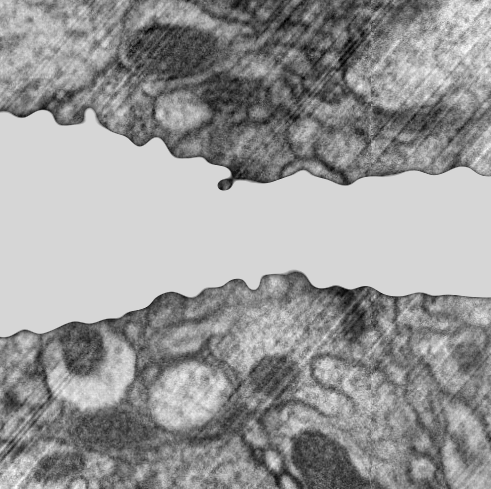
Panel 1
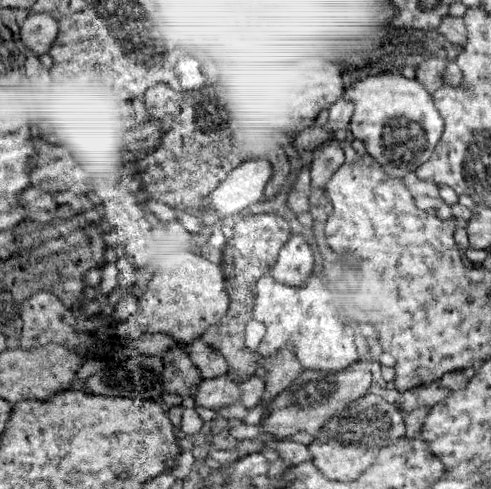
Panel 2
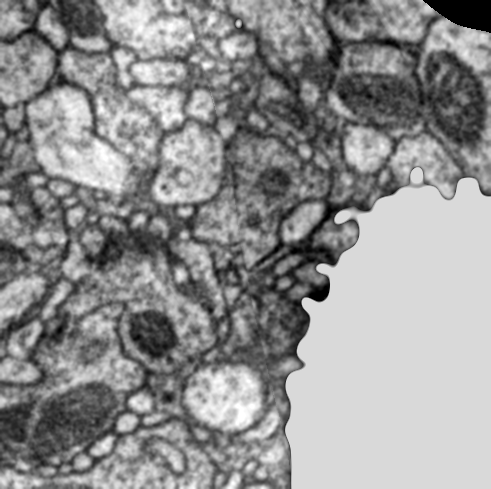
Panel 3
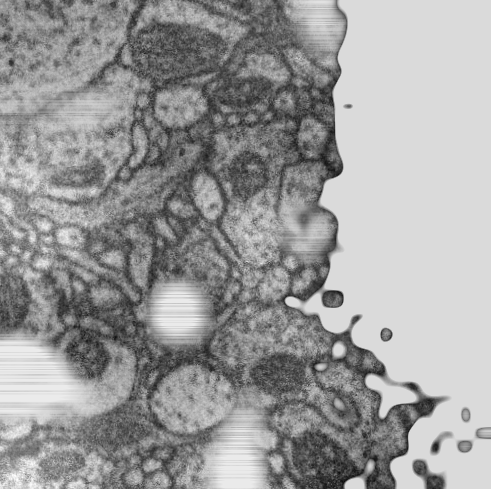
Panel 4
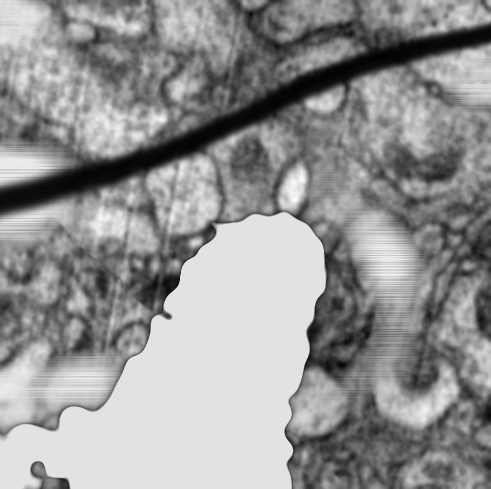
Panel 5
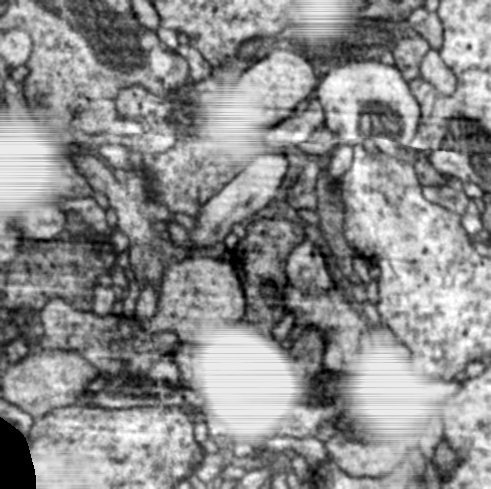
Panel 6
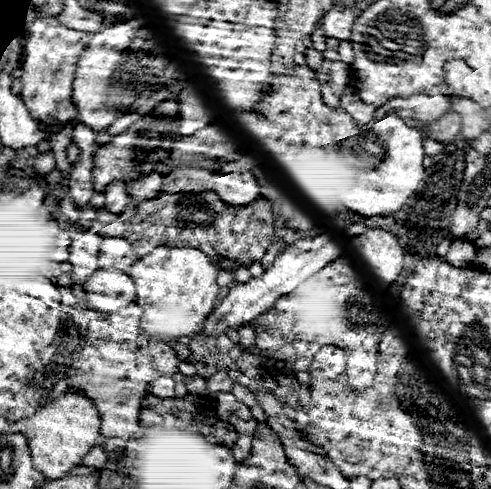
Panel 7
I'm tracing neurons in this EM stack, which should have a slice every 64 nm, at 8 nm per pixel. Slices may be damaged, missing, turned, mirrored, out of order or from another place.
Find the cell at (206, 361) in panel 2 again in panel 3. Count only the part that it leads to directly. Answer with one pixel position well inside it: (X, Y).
(205, 105)

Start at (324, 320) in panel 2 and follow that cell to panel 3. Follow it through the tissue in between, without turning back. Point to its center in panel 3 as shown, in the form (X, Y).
(365, 148)

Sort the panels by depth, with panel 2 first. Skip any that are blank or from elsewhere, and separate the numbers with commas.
2, 6, 7, 1, 4, 5, 3

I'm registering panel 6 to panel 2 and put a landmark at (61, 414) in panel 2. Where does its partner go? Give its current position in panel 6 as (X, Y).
(86, 424)

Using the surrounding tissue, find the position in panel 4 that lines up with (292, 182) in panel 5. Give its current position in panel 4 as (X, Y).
(208, 187)

